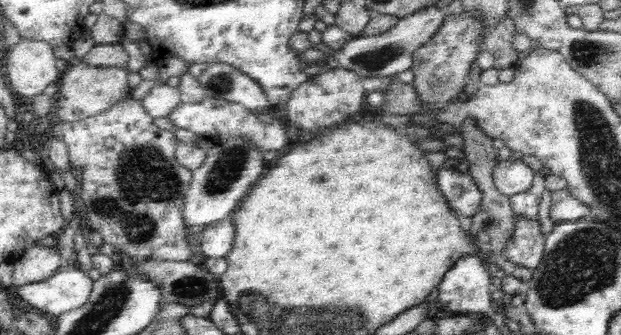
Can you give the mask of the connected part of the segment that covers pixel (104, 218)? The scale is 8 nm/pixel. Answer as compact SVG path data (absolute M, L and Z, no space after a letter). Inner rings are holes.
M128 94L90 118L76 122L52 120L49 136L64 142L69 149L71 169L82 169L82 182L78 194L86 208L86 220L93 231L102 235L103 242L117 248L119 256L137 260L166 260L189 262L188 239L185 236L183 205L192 181L192 171L176 160L178 139L172 131L164 131L154 125L148 116L143 100L130 99Z

